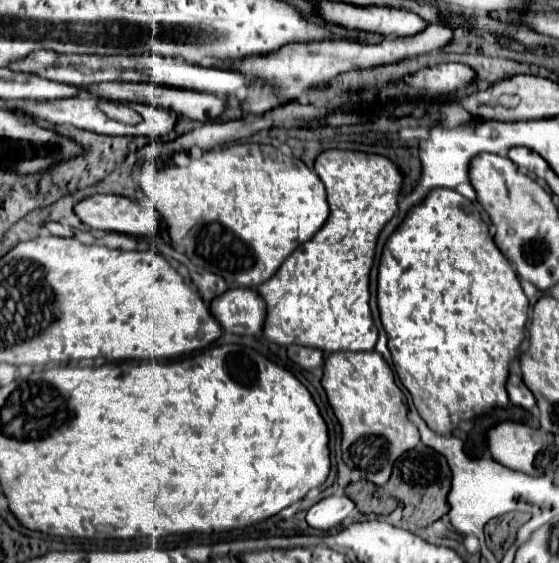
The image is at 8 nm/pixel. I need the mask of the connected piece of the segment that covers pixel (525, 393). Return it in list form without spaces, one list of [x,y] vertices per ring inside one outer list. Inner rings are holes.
[[[511,374],[509,380],[507,380],[507,392],[509,392],[509,398],[511,398],[511,404],[523,408],[523,410],[531,410],[537,402],[535,402],[535,396],[531,394],[531,390],[523,384],[521,376],[517,374]]]

